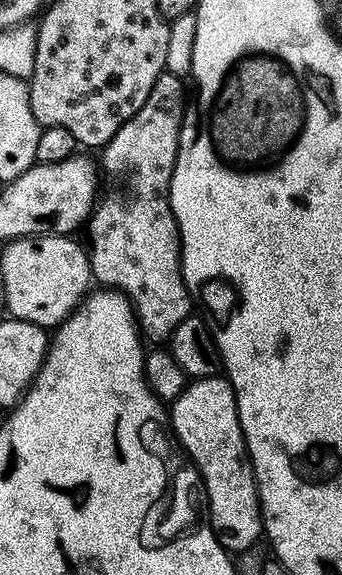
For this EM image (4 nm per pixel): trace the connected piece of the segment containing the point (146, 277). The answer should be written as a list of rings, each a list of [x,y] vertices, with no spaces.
[[[163,71],[147,102],[103,149],[103,195],[87,221],[89,271],[98,285],[123,292],[133,304],[139,332],[146,341],[168,341],[195,308],[181,273],[181,235],[171,210],[171,178],[179,150],[179,130],[187,107],[187,84],[180,75]]]

